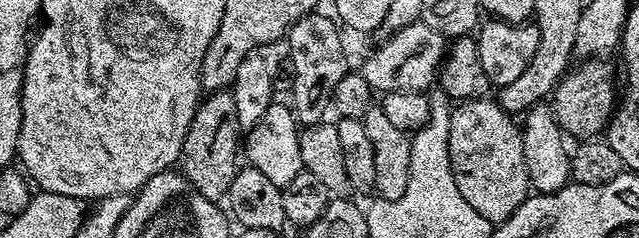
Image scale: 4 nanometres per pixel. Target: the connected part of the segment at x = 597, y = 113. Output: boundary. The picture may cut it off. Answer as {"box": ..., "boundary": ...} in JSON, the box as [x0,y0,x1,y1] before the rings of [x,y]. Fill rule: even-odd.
{"box":[550,57,618,137],"boundary":[[[600,57],[581,62],[579,66],[569,70],[560,80],[550,96],[550,106],[560,122],[561,131],[569,136],[596,137],[607,128],[618,102],[618,71]]]}

